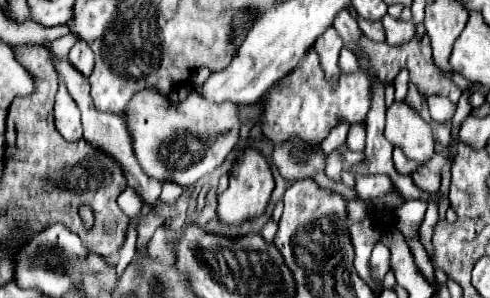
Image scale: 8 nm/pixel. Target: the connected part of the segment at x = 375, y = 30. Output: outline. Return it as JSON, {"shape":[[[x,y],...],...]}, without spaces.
{"shape":[[[359,19],[359,27],[363,31],[365,37],[369,37],[371,41],[385,41],[385,29],[379,21],[367,21],[367,19]]]}

